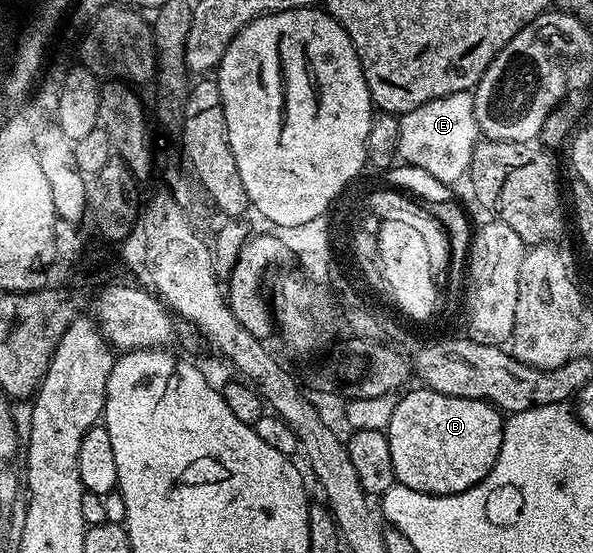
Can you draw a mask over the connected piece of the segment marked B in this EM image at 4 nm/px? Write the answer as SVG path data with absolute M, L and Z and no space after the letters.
M416 387L416 391L404 390L394 400L392 419L386 427L395 478L426 495L467 491L488 475L501 453L504 416L486 399L449 397L429 387Z

